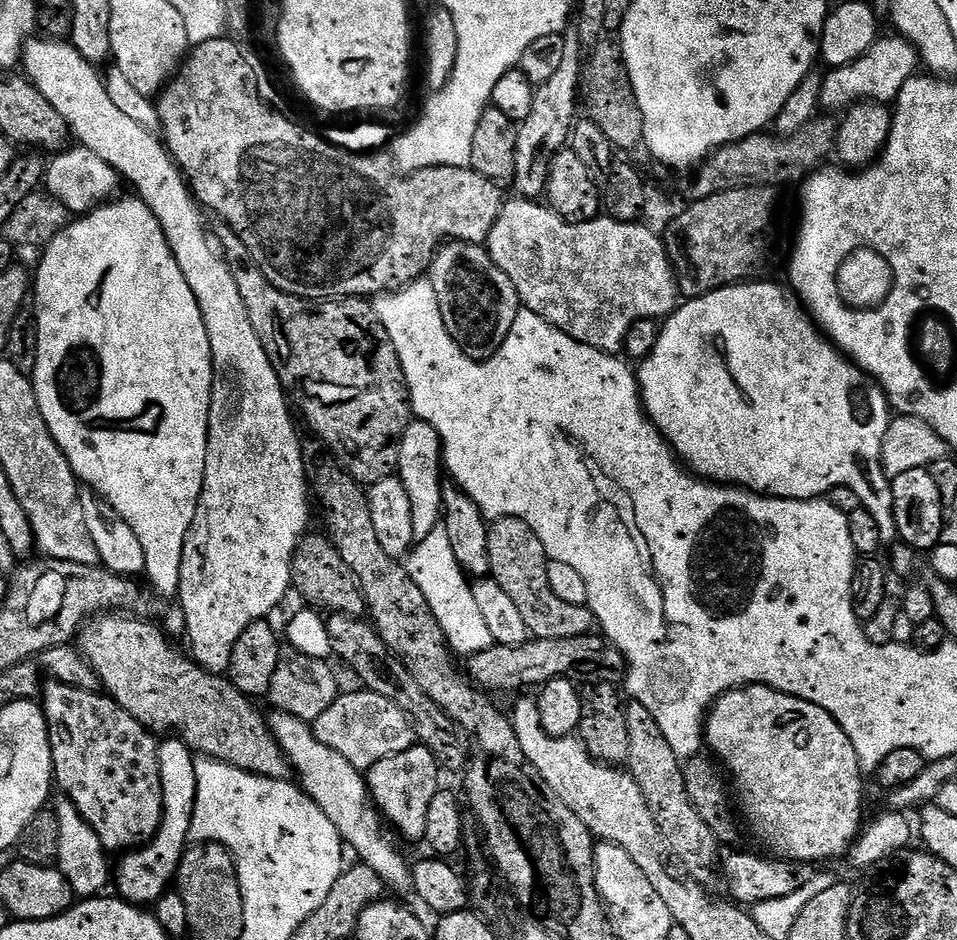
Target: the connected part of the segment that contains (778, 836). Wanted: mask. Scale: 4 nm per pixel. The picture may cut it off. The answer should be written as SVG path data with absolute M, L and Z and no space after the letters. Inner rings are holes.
M750 684L747 688L730 690L716 699L708 710L704 734L707 747L712 747L711 755L726 772L728 767L727 775L730 780L732 775L740 791L738 808L744 811L749 830L773 852L769 852L773 857L784 862L797 860L800 864L816 864L819 860L836 860L839 856L849 855L865 819L866 776L860 770L854 742L846 738L846 730L842 730L822 706L814 706L802 698L787 696L761 684Z

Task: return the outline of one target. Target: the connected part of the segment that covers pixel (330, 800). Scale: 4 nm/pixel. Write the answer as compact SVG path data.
M275 710L267 713L266 721L278 746L286 754L299 787L319 806L322 814L326 814L326 818L334 822L340 839L351 851L353 848L360 855L357 856L359 863L370 866L370 870L374 870L374 874L378 874L378 878L382 878L382 882L391 891L393 888L396 892L411 893L412 869L409 861L404 861L403 854L384 837L384 832L380 829L381 817L368 795L365 773L350 766L350 762L346 762L346 758L342 758L342 754L338 754L336 750L330 750L322 742L318 742L309 721Z

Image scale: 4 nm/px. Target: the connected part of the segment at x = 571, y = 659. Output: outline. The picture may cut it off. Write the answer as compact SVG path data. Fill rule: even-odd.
M589 634L578 638L529 638L522 646L502 646L493 643L492 647L475 652L467 657L466 676L477 688L488 694L496 692L516 692L519 688L539 689L551 680L570 680L577 686L589 684L625 683L628 663L622 654L603 635Z

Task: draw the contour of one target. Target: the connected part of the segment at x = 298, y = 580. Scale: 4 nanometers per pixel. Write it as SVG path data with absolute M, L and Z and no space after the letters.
M305 534L301 538L299 546L294 550L292 559L292 588L294 592L297 592L308 603L305 605L315 606L325 613L363 617L366 612L364 595L360 593L360 585L356 583L356 578L346 566L346 562L342 562L336 545L328 539L327 535L312 535Z

